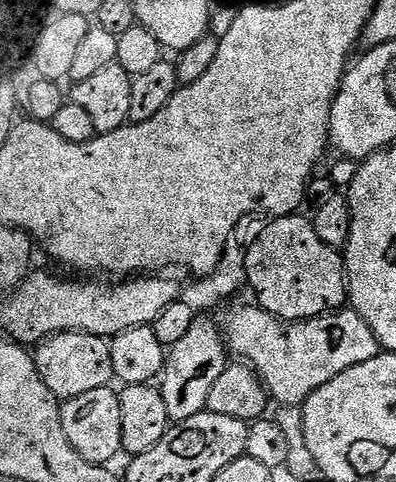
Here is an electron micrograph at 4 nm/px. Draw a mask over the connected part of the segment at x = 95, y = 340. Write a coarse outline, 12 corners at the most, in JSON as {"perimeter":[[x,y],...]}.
{"perimeter":[[79,330],[32,353],[59,403],[115,381],[110,344]]}

